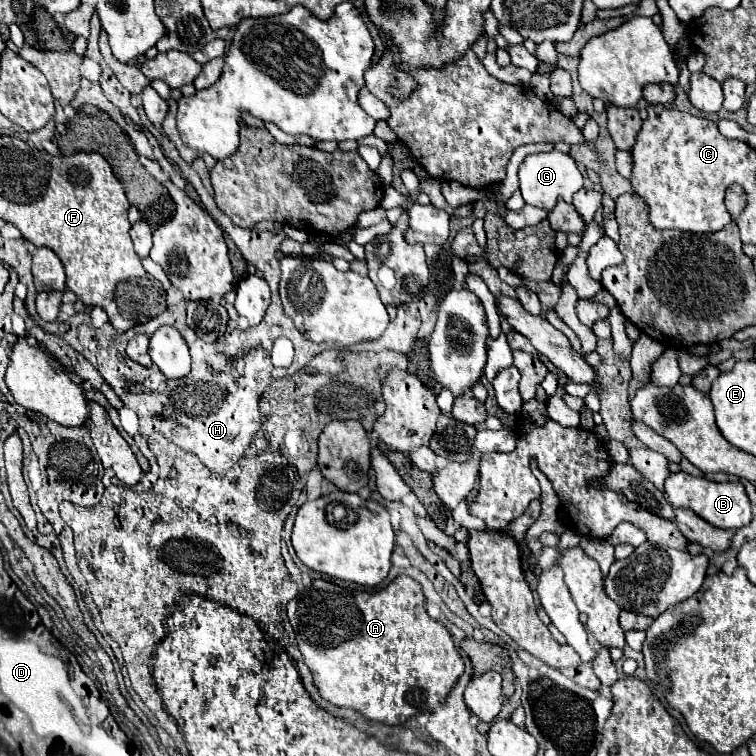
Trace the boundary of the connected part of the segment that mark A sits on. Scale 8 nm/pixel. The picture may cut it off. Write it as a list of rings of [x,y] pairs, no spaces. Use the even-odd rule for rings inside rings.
[[[398,575],[378,593],[366,593],[348,583],[330,583],[324,579],[316,579],[310,589],[298,593],[288,603],[288,617],[296,631],[298,649],[312,671],[320,695],[332,705],[348,707],[366,719],[386,725],[400,725],[440,705],[464,673],[464,661],[456,651],[452,635],[426,613],[424,603],[420,583],[406,575]]]

